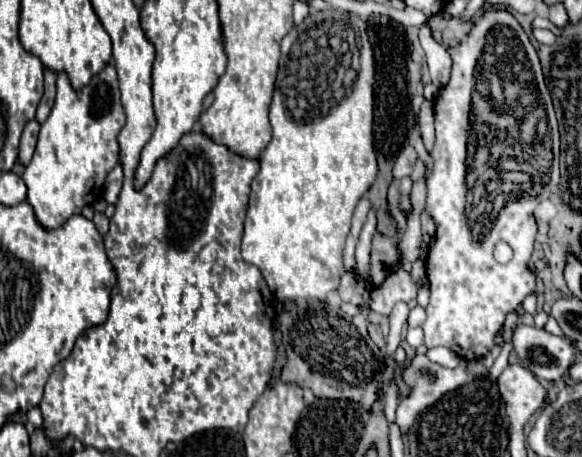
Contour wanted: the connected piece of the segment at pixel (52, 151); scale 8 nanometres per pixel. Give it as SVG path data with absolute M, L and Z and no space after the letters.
M108 63L98 75L94 75L92 81L88 85L84 85L80 91L76 91L70 85L70 79L66 77L66 73L58 73L56 87L58 87L58 93L56 93L54 107L52 107L48 119L40 127L40 137L38 137L34 157L24 167L24 173L22 173L22 179L28 187L28 201L34 207L38 223L46 229L54 229L54 227L62 225L68 217L80 213L84 209L84 205L90 205L102 197L104 181L118 163L116 137L126 123L122 103L120 103L118 77L116 77L116 69L112 63Z

